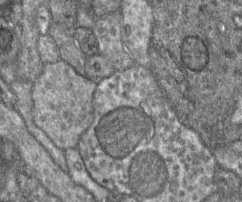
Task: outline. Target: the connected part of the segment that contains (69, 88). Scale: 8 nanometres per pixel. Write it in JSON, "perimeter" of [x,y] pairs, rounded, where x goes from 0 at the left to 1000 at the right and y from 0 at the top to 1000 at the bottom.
{"perimeter":[[[264,297],[182,317],[178,351],[132,421],[132,579],[248,738],[310,733],[384,594],[384,470],[401,401],[331,371]]]}

